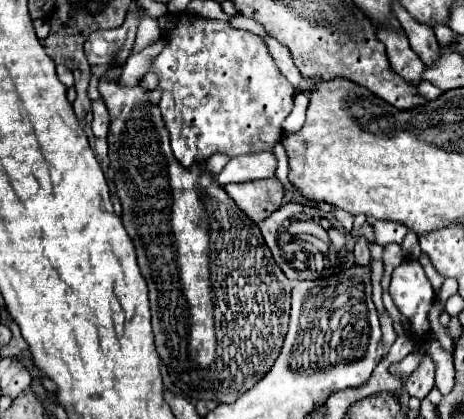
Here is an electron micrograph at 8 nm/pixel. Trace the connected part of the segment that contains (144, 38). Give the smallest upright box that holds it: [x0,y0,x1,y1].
[131,17,161,53]

